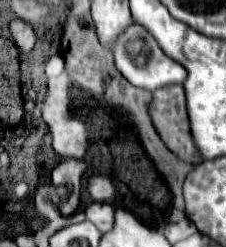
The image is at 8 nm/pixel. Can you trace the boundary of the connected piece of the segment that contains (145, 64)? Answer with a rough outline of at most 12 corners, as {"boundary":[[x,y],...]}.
{"boundary":[[141,26],[113,46],[117,70],[155,92],[183,84],[187,70],[169,60]]}

